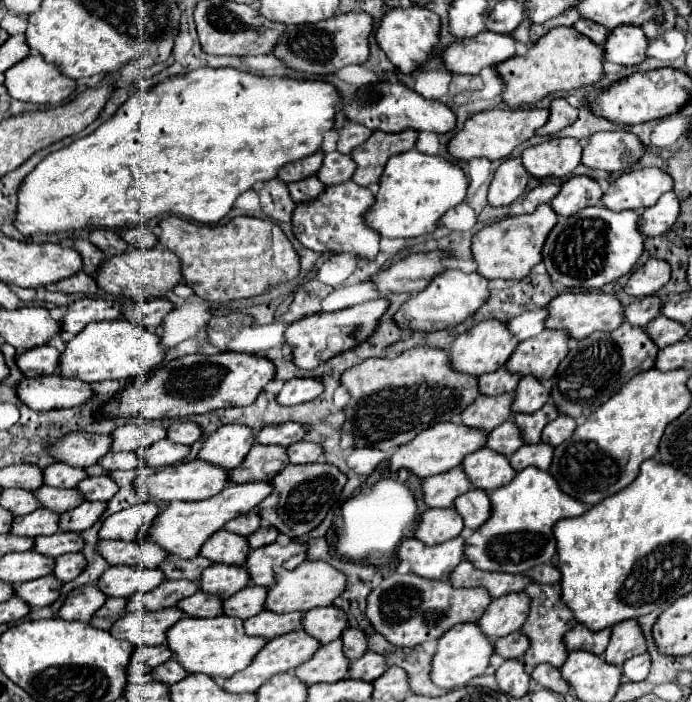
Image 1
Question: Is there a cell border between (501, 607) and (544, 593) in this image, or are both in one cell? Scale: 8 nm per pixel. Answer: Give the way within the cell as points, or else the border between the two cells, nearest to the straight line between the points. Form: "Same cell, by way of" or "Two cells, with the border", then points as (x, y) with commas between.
Two cells, with the border (521, 630), (531, 606), (531, 599), (529, 599), (528, 594), (524, 591)

